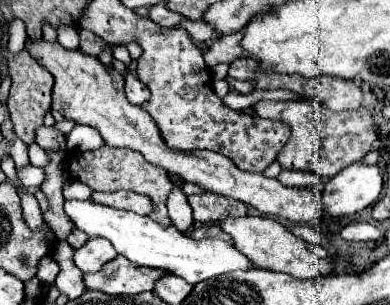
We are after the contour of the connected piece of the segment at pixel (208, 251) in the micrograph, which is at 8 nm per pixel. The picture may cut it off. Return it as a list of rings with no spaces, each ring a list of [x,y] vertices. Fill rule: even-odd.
[[[66,199],[62,207],[64,207],[64,213],[76,225],[76,229],[84,231],[88,237],[104,237],[114,245],[118,255],[124,255],[126,259],[130,259],[138,265],[144,265],[144,267],[166,269],[192,285],[196,285],[204,279],[210,279],[210,277],[230,273],[230,271],[244,271],[244,269],[254,267],[236,247],[232,247],[226,241],[220,241],[220,239],[194,241],[192,237],[176,231],[172,225],[160,225],[160,223],[152,221],[150,217],[142,217],[132,211],[114,209],[108,205],[94,203],[90,199],[86,199],[86,201]]]

